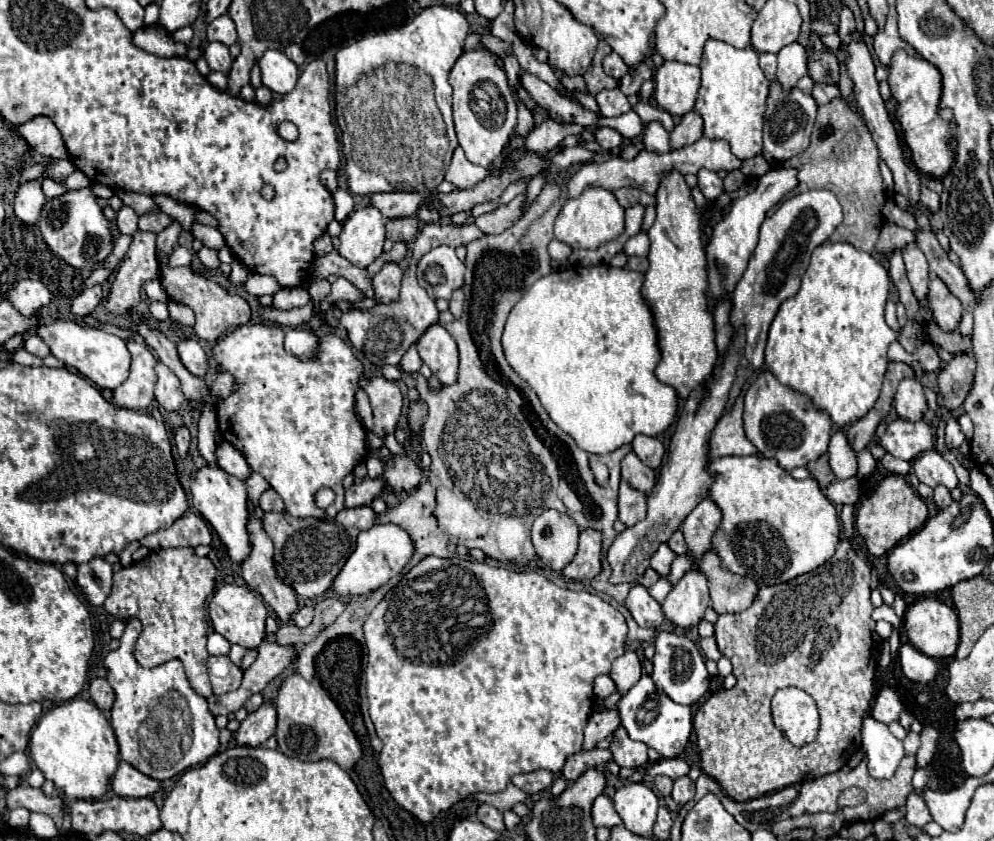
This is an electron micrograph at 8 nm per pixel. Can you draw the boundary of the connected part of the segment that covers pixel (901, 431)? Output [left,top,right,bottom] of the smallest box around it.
[881,419,935,461]

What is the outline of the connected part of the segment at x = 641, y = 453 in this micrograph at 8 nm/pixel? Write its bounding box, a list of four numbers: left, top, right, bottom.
[633,434,666,469]

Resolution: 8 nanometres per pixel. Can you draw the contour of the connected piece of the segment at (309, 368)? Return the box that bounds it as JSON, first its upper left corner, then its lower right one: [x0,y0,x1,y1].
[211,323,369,519]

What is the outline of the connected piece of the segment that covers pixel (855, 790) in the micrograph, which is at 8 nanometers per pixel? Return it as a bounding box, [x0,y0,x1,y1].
[839,787,865,807]

